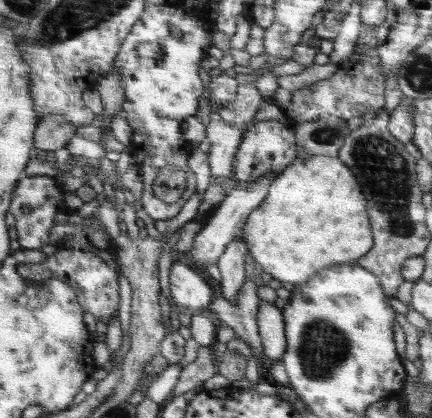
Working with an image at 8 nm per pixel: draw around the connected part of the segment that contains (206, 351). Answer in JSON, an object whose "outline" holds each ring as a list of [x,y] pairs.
{"outline":[[[200,347],[196,359],[181,370],[178,382],[171,392],[169,400],[175,396],[183,395],[188,390],[204,383],[208,378],[212,378],[218,372],[217,363],[212,361],[213,358],[216,360],[209,347]]]}

